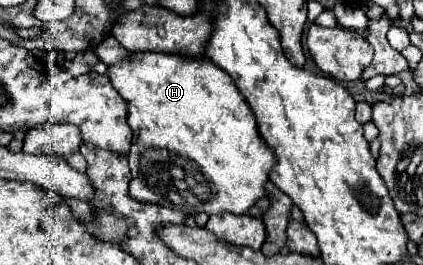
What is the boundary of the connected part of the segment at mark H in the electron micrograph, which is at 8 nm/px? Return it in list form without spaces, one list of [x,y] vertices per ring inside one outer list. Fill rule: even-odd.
[[[150,51],[150,53],[136,53],[130,63],[110,65],[108,75],[110,75],[114,89],[128,101],[128,125],[134,131],[132,147],[130,147],[130,155],[128,155],[130,169],[132,169],[130,197],[134,197],[136,201],[166,205],[166,207],[178,209],[186,215],[196,215],[196,213],[246,215],[248,209],[252,209],[258,199],[266,197],[266,185],[270,183],[270,169],[274,167],[274,151],[264,145],[262,135],[258,133],[258,121],[254,121],[254,111],[250,109],[250,105],[246,105],[246,99],[242,99],[242,93],[238,93],[238,87],[234,85],[232,77],[226,71],[216,67],[210,59],[184,59],[184,57]]]

